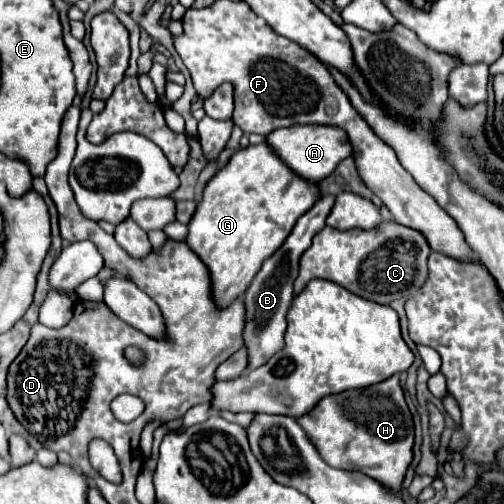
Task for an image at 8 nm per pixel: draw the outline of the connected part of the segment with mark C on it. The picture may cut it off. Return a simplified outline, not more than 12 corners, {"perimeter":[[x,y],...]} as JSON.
{"perimeter":[[323,227],[301,257],[295,295],[327,279],[389,305],[425,283],[419,231]]}

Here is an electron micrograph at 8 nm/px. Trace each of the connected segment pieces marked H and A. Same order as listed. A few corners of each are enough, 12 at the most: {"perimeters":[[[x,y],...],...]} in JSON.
{"perimeters":[[[397,375],[297,421],[329,465],[403,495],[415,427]],[[293,125],[267,135],[307,181],[353,153],[337,125]]]}

